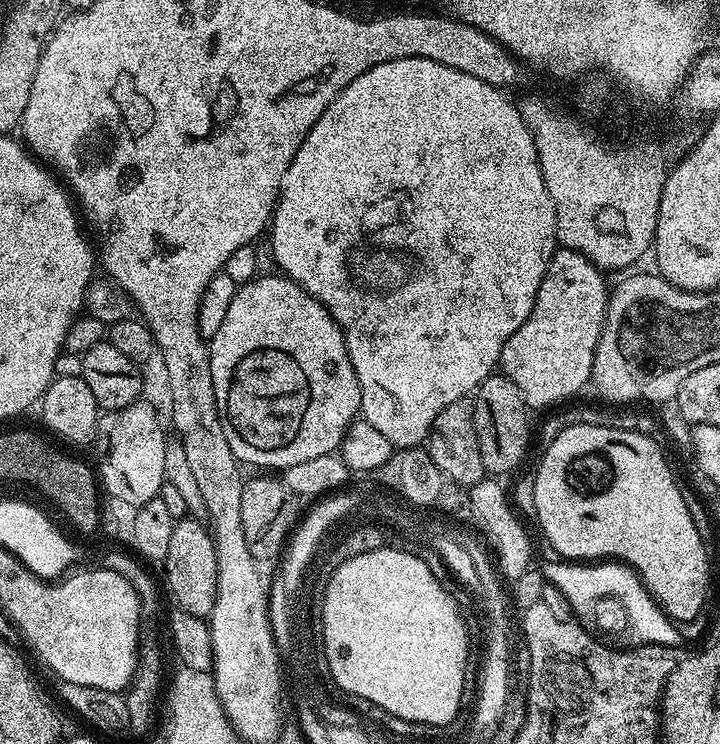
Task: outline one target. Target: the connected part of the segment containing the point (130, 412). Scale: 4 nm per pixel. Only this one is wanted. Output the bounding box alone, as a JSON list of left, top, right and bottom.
[96,399,170,506]

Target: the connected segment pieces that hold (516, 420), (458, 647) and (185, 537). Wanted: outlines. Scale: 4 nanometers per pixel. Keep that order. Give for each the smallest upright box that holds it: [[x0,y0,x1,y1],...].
[[474,374,532,473],[322,547,470,726],[162,518,218,617]]

